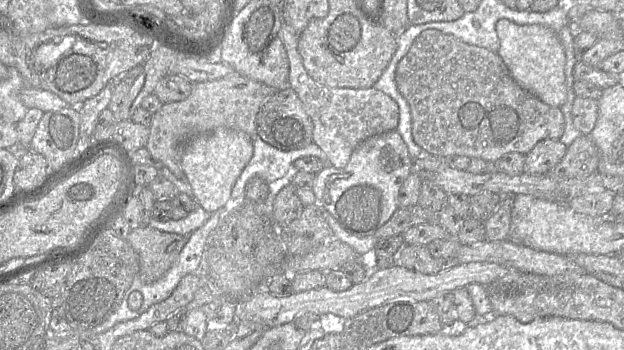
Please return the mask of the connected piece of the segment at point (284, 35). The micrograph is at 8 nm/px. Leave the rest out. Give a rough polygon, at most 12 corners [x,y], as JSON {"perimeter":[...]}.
{"perimeter":[[283,22],[288,86],[328,164],[394,131],[398,104],[374,87],[331,88],[307,73]]}

